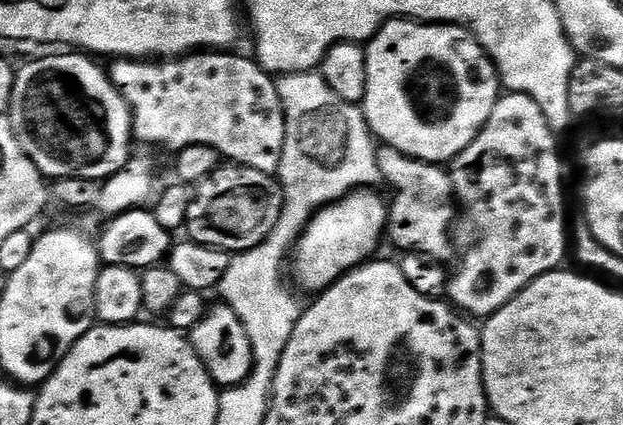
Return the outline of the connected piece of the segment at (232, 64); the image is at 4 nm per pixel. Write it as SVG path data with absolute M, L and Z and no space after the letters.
M190 51L179 57L168 59L117 59L108 66L107 72L113 85L123 95L127 107L133 116L133 136L138 142L145 145L166 145L172 151L180 151L183 147L202 145L215 147L226 162L235 165L246 165L255 171L263 171L270 175L280 174L281 160L283 159L283 143L285 142L285 112L283 103L279 99L277 82L270 74L266 73L252 56L240 57L237 51Z

